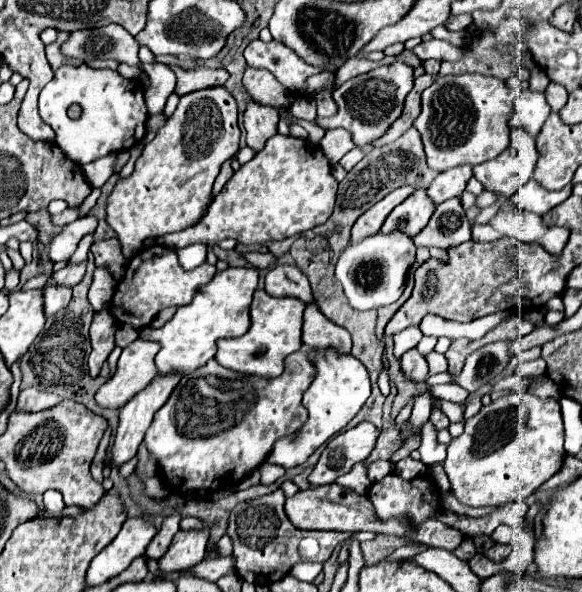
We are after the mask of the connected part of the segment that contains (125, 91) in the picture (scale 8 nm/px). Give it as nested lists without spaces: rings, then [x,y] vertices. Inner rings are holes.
[[[64,63],[56,69],[52,81],[40,93],[40,117],[54,129],[54,133],[56,133],[54,143],[62,149],[62,153],[66,153],[66,157],[74,159],[74,163],[86,165],[100,157],[106,157],[106,155],[112,155],[118,151],[126,151],[126,149],[134,147],[138,141],[142,141],[142,137],[146,135],[148,111],[146,111],[146,103],[144,103],[144,89],[138,81],[124,79],[118,75],[118,71],[110,71],[110,69],[90,69],[84,63],[80,63],[80,65]],[[70,105],[82,107],[80,119],[74,121],[66,115]]]

